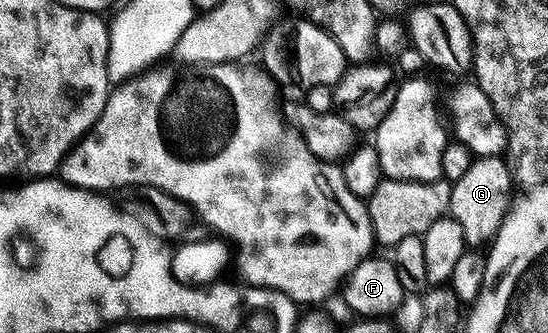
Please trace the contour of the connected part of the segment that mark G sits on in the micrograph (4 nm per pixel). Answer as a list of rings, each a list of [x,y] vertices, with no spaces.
[[[501,155],[496,157],[474,156],[471,167],[467,167],[467,171],[459,180],[452,182],[452,187],[448,216],[454,217],[459,225],[463,227],[466,246],[473,247],[473,245],[481,244],[484,246],[486,243],[492,242],[493,238],[497,236],[503,219],[508,215],[509,206],[515,196],[515,182],[509,174],[508,160]]]

